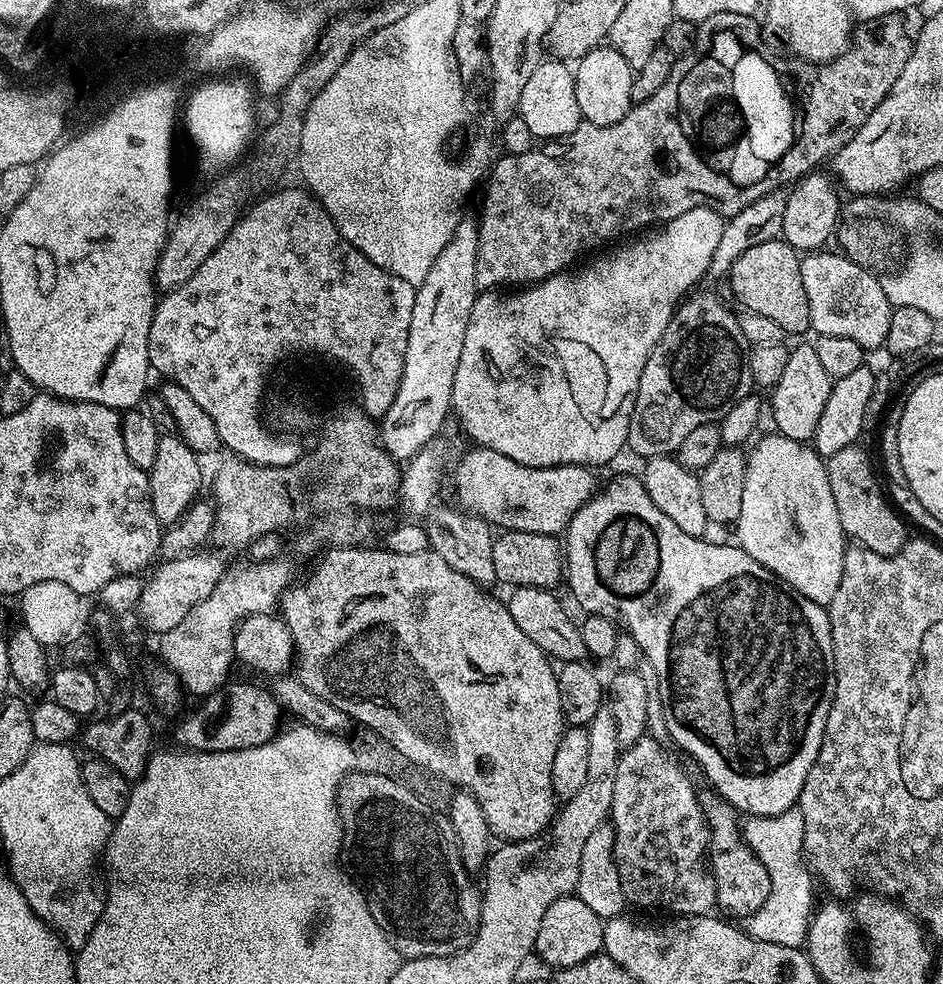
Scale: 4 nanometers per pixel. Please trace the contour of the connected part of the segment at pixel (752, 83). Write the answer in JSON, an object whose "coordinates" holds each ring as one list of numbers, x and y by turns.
{"coordinates":[[756,52,741,53,732,72,736,76,738,100,750,124,754,152,760,158,776,158,790,142,790,124,796,115,793,99,786,94,782,80,771,62]]}

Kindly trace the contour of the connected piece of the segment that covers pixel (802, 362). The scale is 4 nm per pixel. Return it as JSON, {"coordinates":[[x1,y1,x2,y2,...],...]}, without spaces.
{"coordinates":[[811,343,800,344,797,348,793,347,786,358,786,367,782,378,778,378,775,388,771,389,770,392,770,396,772,396,770,412,772,408,772,420,776,423,775,431,791,440,811,441,816,435,818,418,822,418,822,409,826,406,826,398,830,398,831,389,832,379,830,374,826,374,826,370,822,367,822,362,818,358,815,347]]}

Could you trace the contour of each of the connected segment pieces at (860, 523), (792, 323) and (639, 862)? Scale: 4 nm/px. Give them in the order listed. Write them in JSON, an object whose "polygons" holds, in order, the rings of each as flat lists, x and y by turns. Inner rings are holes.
{"polygons":[[[853,446,838,450,838,454,827,457,826,463,830,490,834,490,834,503,838,506,838,519,842,521,845,537,861,548,874,550,874,554,893,556,902,551,906,543,906,524,901,513,890,503,886,492,884,494,880,489,871,458,860,446]],[[782,238,750,246,746,254,732,263,730,286,736,295,736,304,741,309,763,314,778,322,786,334,808,332,811,329,810,302,806,302,806,286,802,286,801,253]],[[646,734,634,746,623,749,618,762,618,774,614,774,614,802,610,813,610,823,614,830,614,862,618,866,618,882,622,882,622,894,629,905,637,904,640,908,661,908,661,913,678,916,706,916,717,907,716,877,706,863,710,852,710,829,704,814,704,804,696,797,696,788,688,777,688,772,652,737]]]}

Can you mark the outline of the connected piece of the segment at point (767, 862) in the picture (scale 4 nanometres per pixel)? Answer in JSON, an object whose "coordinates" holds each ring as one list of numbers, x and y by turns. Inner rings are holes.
{"coordinates":[[799,807,773,816,748,816,742,824,742,835,749,850,758,857,762,866,766,866,766,874,770,874,770,894,766,894,766,902,747,917,748,935,762,942,774,942,774,946,803,949,814,911,814,872,804,851,804,819]]}

